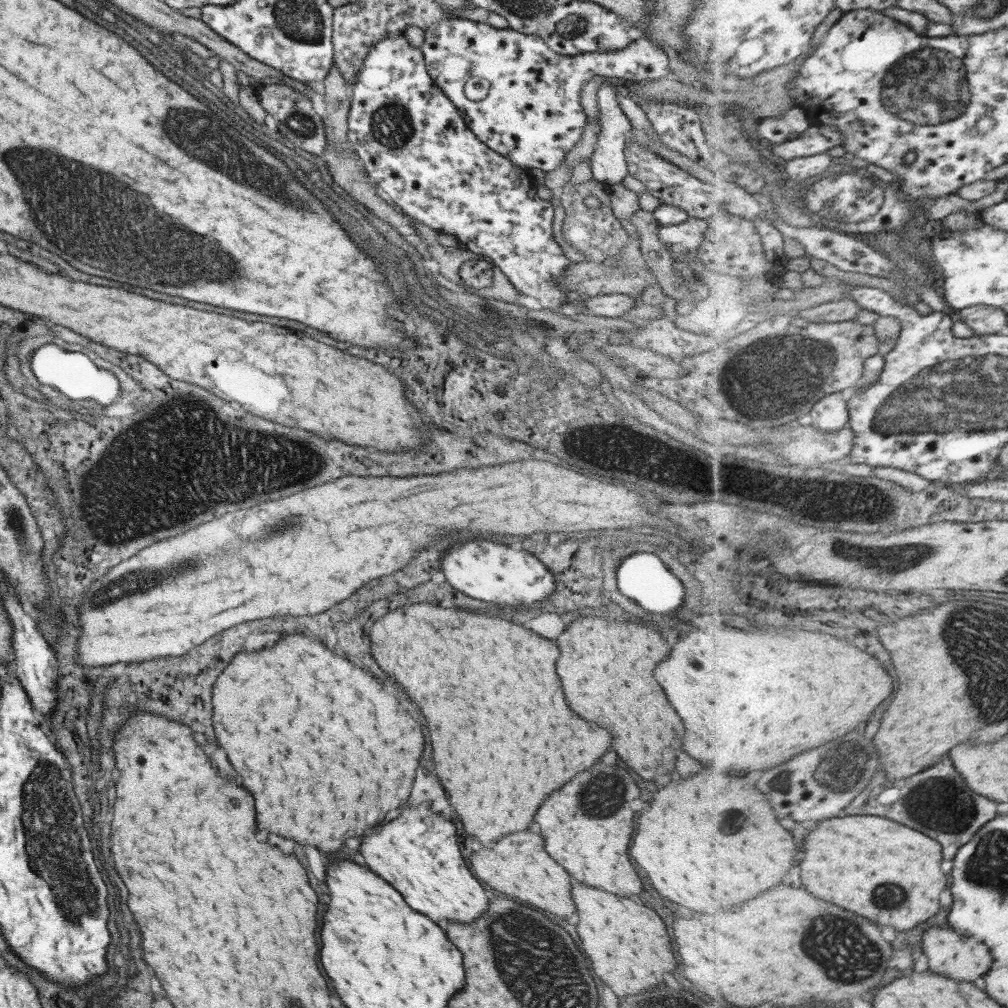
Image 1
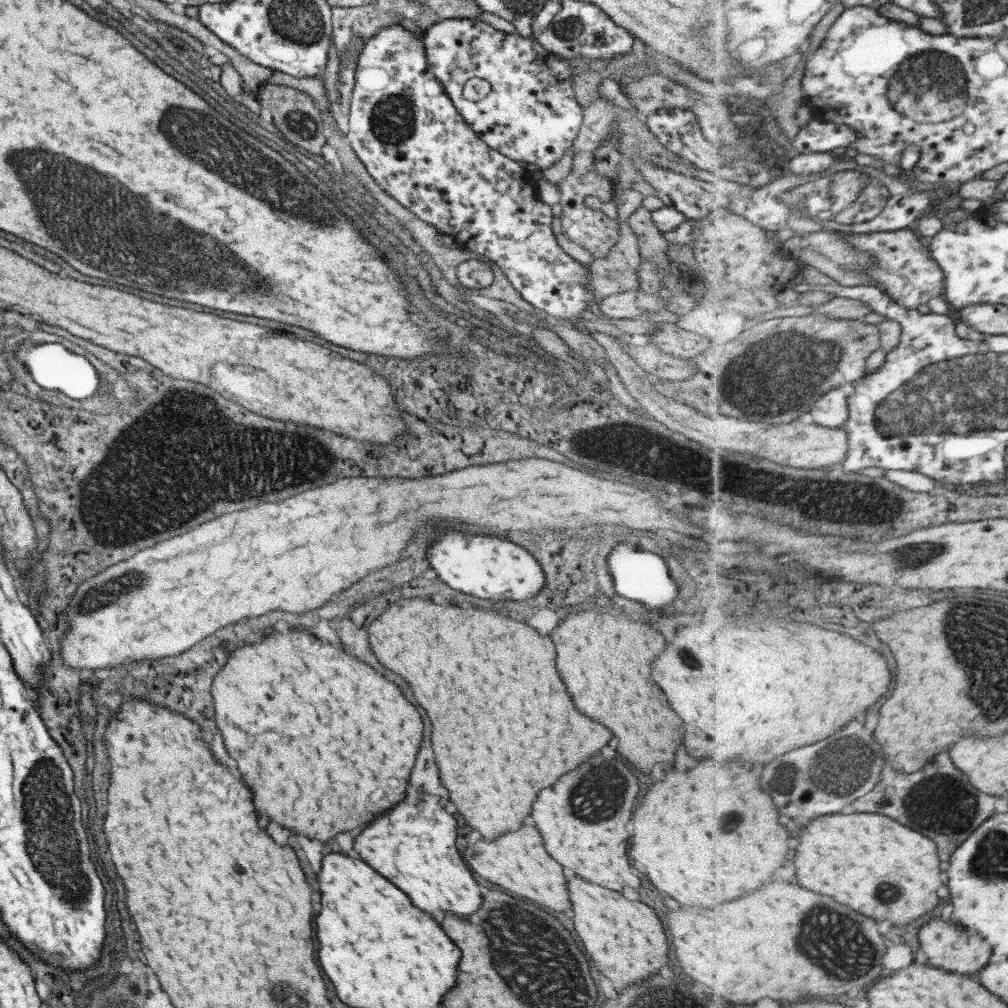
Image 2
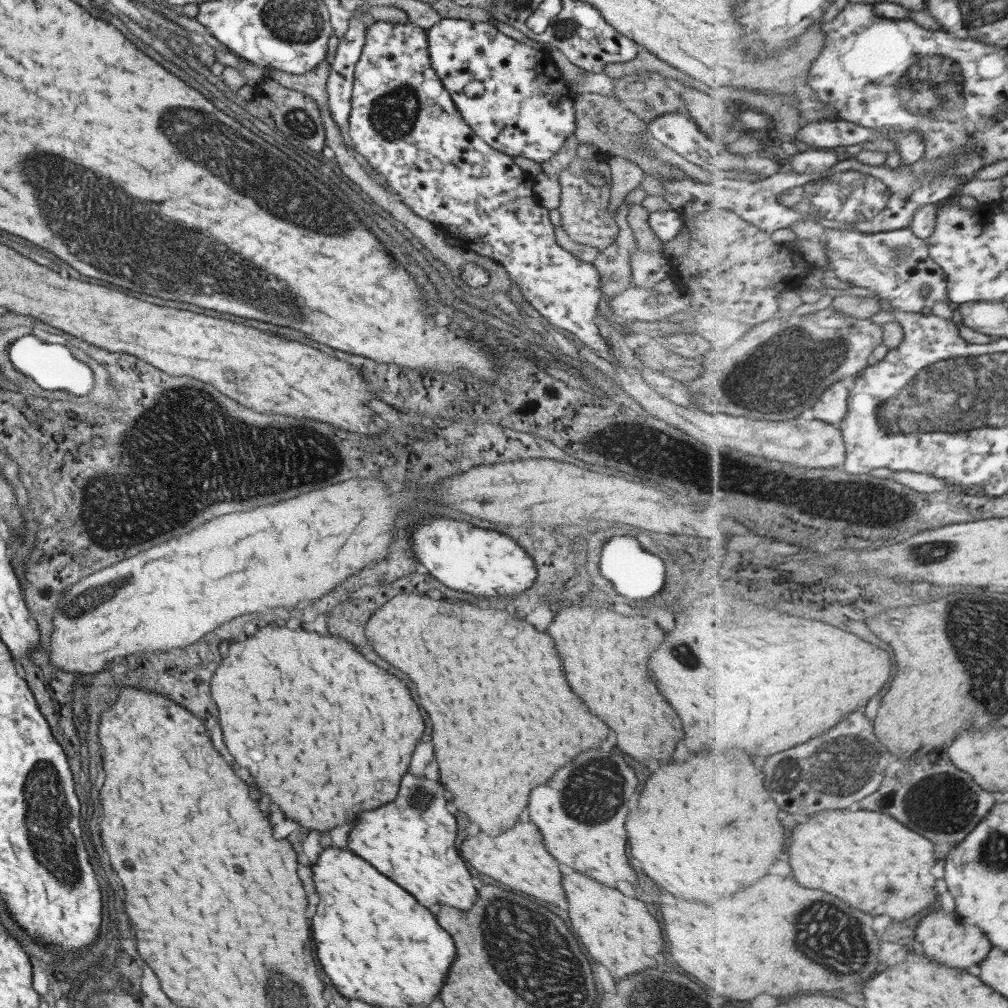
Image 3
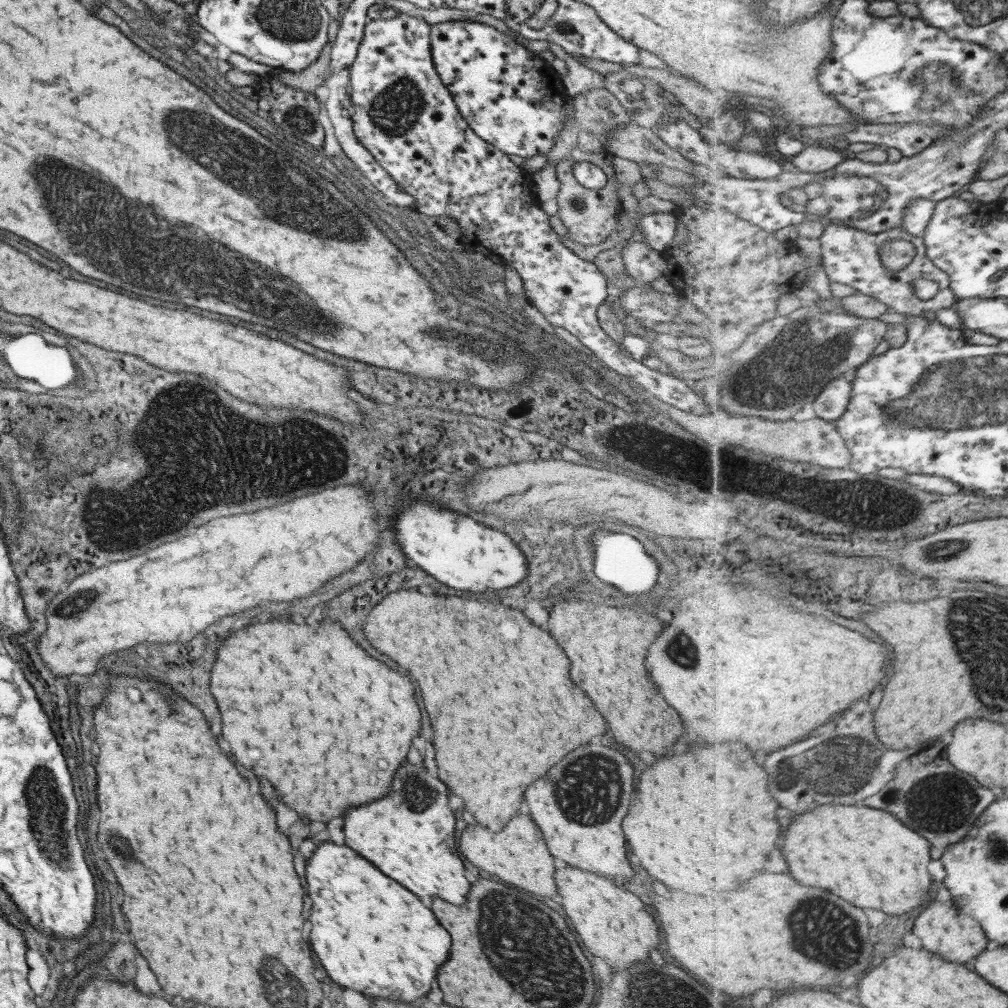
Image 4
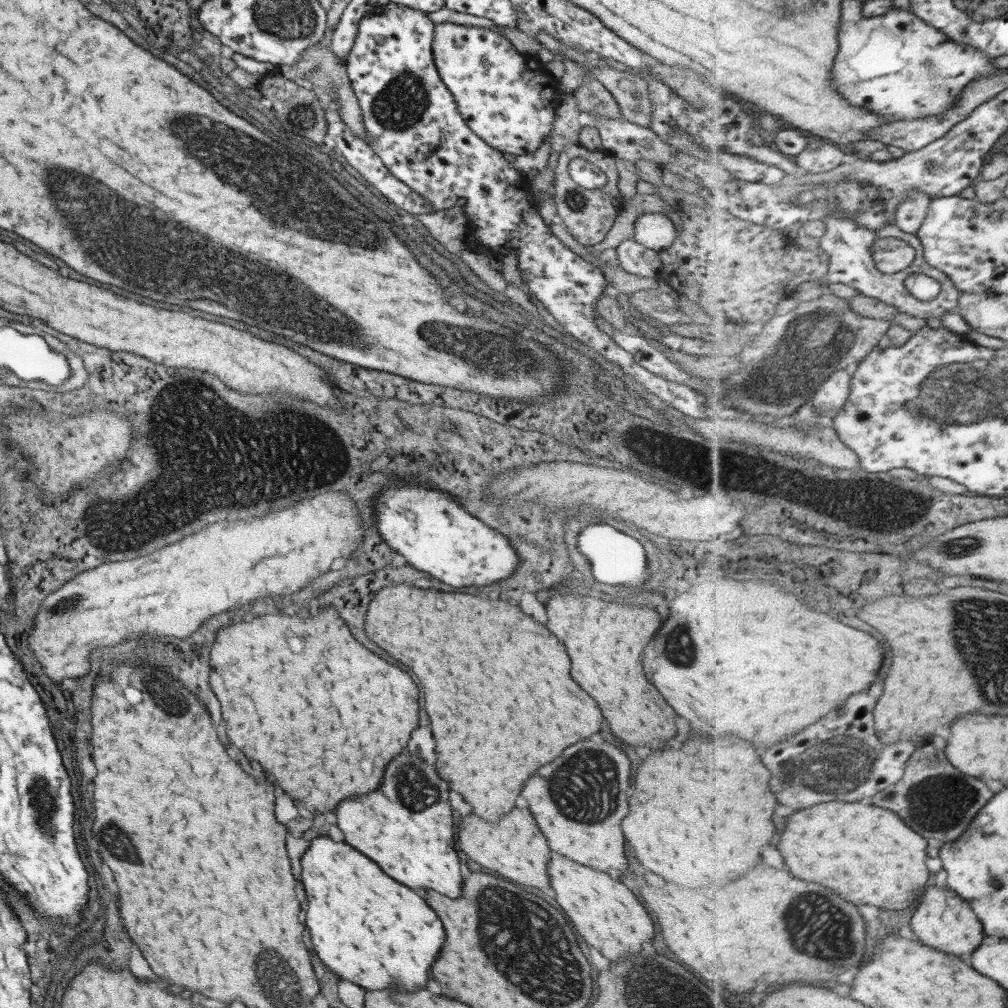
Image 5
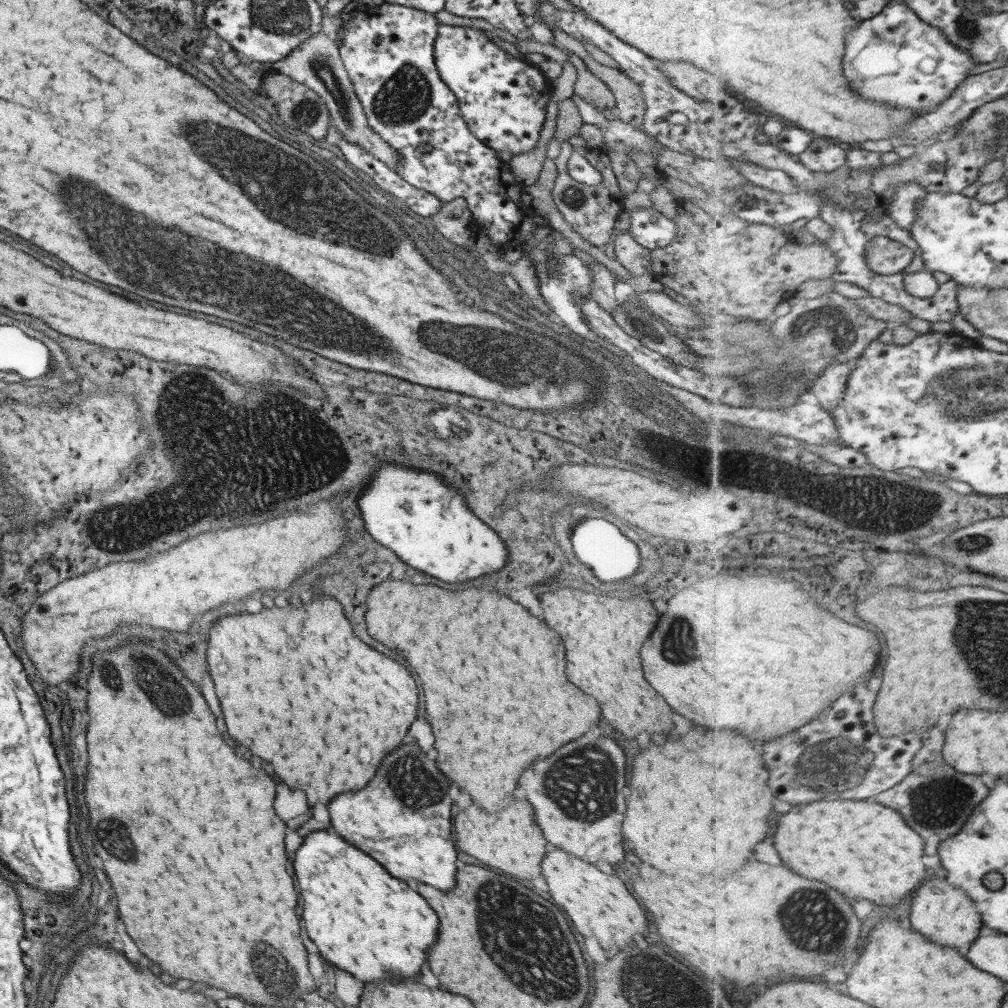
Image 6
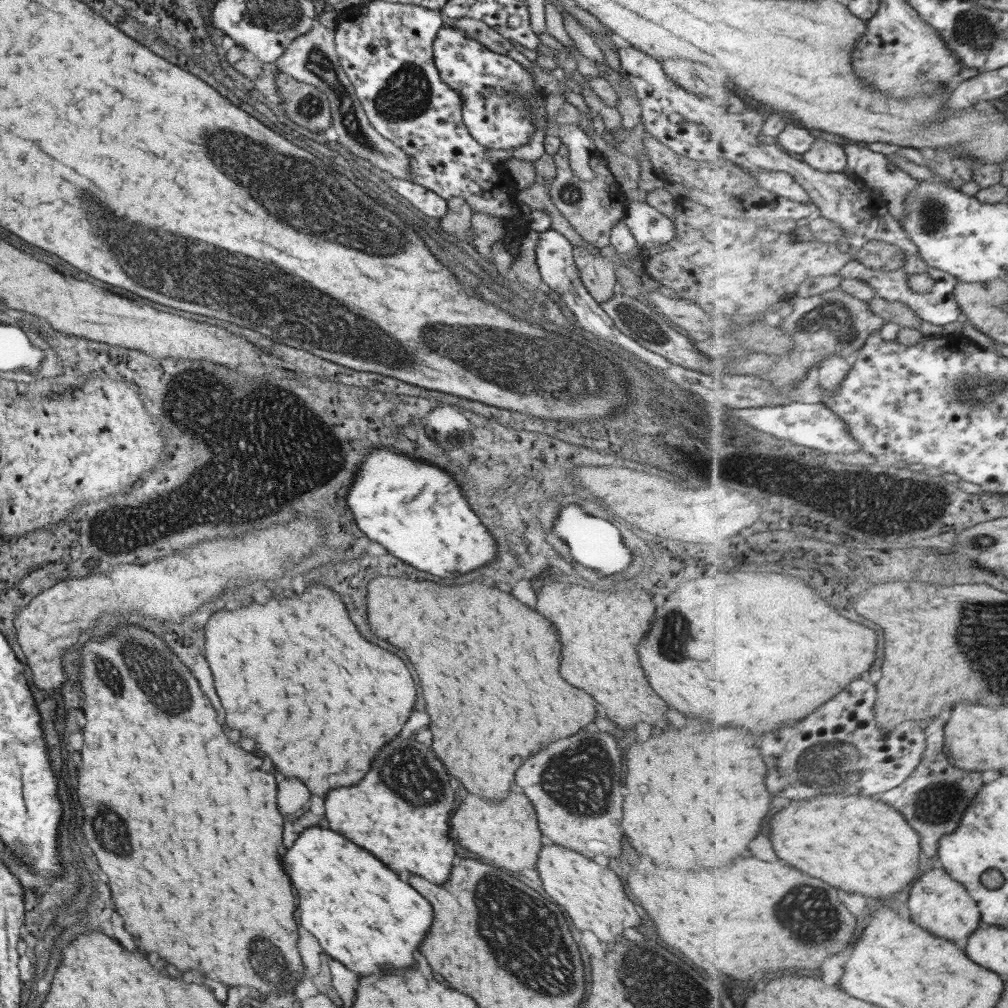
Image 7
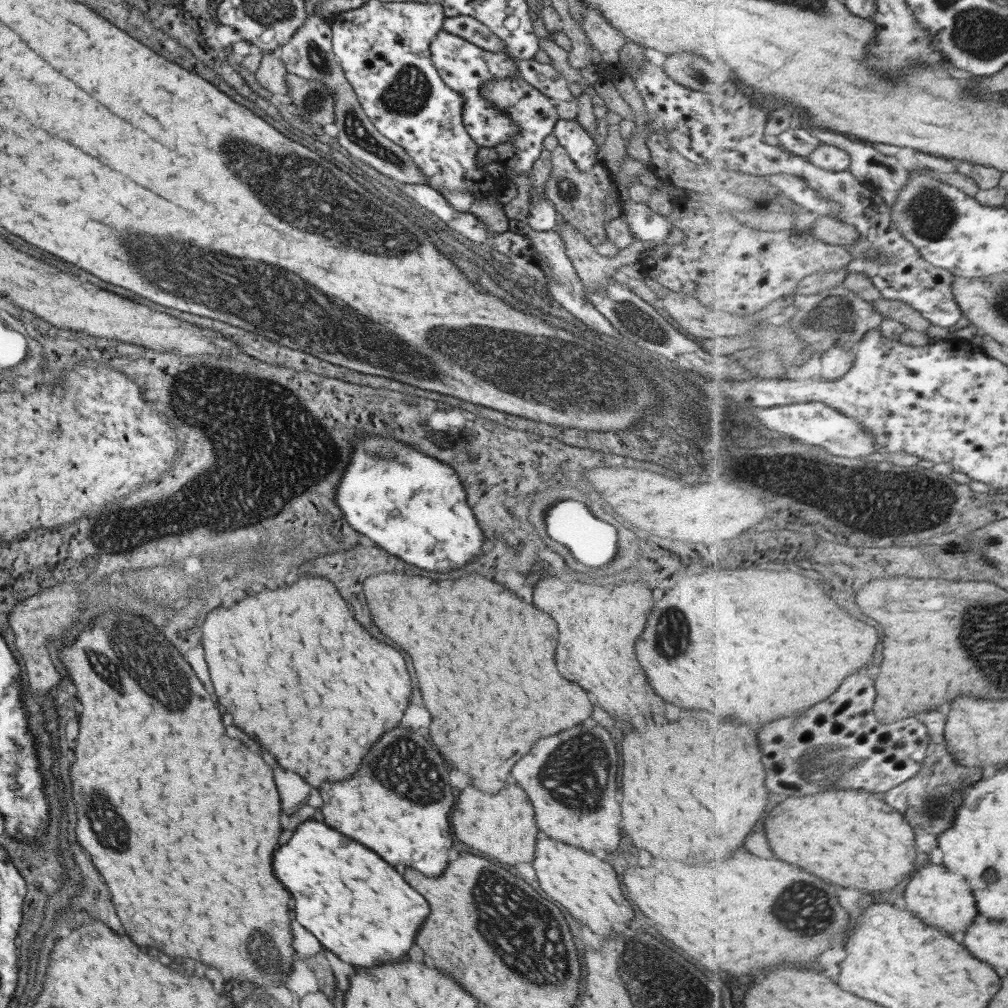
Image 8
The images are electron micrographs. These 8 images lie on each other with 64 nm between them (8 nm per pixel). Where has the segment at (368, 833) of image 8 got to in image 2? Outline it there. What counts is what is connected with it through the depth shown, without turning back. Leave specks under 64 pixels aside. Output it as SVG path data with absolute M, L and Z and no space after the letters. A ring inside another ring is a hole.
M409 784L405 794L407 798L391 808L391 812L383 812L371 824L367 824L367 828L355 838L353 850L361 856L365 864L375 868L377 874L395 884L401 892L405 892L415 908L433 916L437 924L441 924L444 912L457 916L469 916L477 912L477 908L481 906L481 892L455 848L455 820L443 812L443 808L439 806L439 798L423 796L423 792L415 792Z

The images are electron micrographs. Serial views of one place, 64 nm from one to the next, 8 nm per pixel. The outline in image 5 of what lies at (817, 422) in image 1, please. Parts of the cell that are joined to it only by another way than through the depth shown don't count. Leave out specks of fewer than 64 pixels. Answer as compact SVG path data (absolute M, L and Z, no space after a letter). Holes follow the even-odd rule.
M851 368L834 372L827 380L824 380L822 387L815 393L814 408L822 416L833 420L849 400L853 377Z

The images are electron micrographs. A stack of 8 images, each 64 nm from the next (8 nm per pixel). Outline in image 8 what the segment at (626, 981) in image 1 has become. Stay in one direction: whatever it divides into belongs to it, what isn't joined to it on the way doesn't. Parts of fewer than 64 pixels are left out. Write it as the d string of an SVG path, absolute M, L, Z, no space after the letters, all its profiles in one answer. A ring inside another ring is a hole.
M539 834L532 866L541 890L595 934L607 938L613 932L613 924L627 924L633 918L633 910L621 894L613 868L592 853Z

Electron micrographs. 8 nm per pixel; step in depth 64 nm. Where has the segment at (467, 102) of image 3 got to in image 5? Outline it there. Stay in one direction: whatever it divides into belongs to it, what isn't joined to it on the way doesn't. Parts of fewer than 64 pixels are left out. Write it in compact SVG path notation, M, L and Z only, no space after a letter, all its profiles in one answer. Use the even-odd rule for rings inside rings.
M449 22L434 24L431 42L432 61L445 88L455 101L456 110L466 125L489 146L516 156L531 153L551 132L553 115L560 100L558 79L533 56L519 53L509 40L483 27Z

